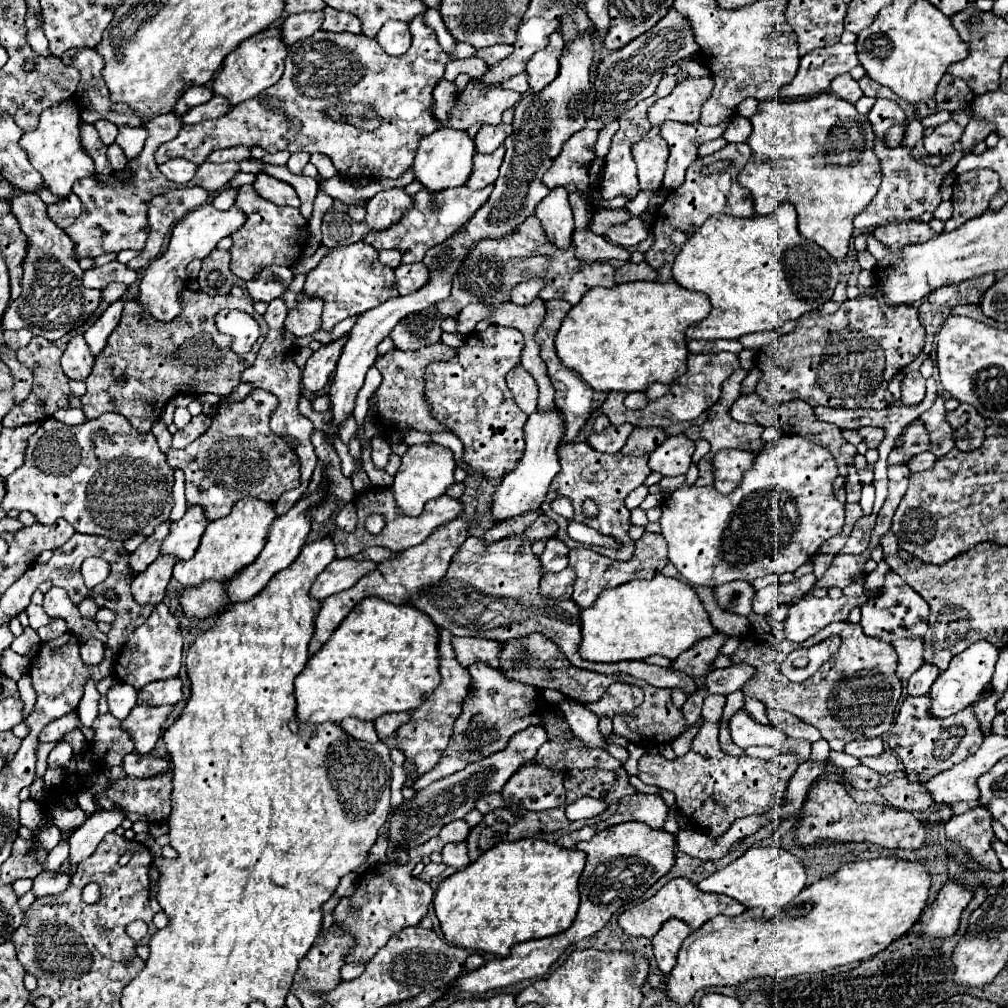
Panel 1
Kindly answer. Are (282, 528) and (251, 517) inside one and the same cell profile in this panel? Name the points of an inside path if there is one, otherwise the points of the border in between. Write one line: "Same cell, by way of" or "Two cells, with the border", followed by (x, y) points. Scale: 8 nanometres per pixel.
Two cells, with the border (241, 572), (242, 568), (246, 568), (248, 564), (251, 564), (258, 558), (262, 548), (266, 545), (270, 524), (274, 523), (277, 516)

